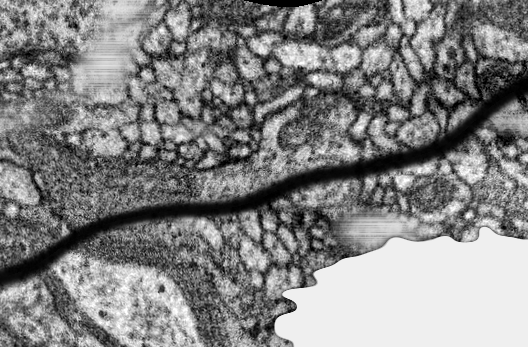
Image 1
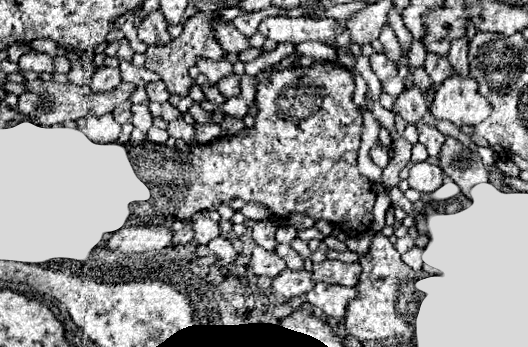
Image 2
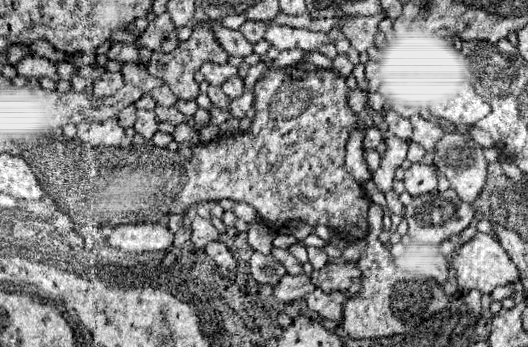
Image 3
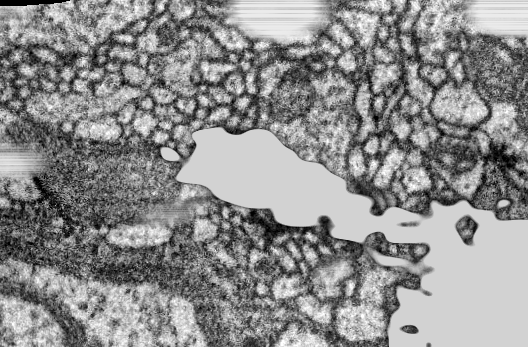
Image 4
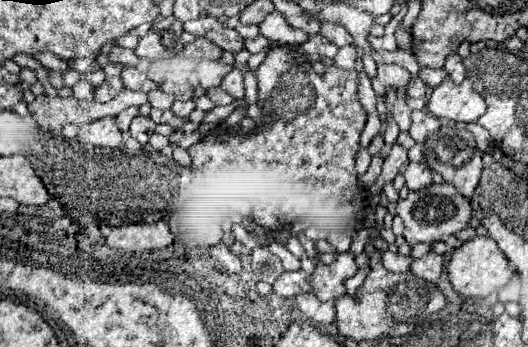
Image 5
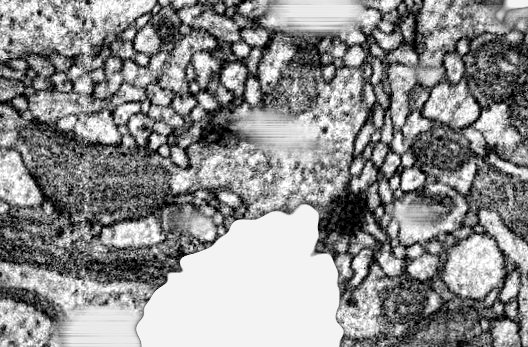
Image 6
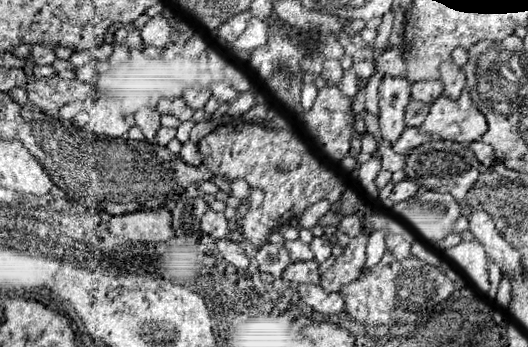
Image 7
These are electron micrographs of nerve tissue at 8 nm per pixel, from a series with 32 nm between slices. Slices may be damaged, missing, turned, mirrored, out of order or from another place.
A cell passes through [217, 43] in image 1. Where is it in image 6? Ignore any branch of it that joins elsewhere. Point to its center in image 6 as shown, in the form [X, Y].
[170, 67]

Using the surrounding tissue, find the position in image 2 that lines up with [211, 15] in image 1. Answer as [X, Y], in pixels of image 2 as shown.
[205, 0]

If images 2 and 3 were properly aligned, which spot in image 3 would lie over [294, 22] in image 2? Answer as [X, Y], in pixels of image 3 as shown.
[298, 32]

